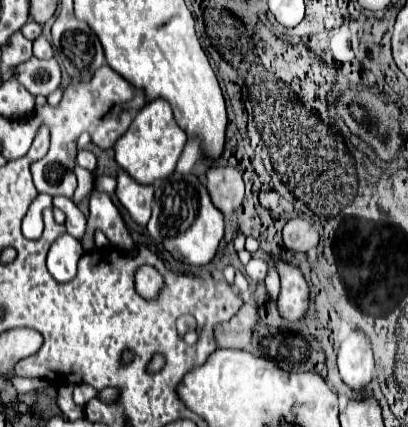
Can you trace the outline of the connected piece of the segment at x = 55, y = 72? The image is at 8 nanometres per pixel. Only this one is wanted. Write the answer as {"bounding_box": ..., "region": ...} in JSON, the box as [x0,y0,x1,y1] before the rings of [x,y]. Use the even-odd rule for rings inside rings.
{"bounding_box":[16,59,60,97],"region":[[[28,59],[16,69],[16,79],[26,87],[34,97],[48,97],[60,85],[60,65],[56,59]]]}

